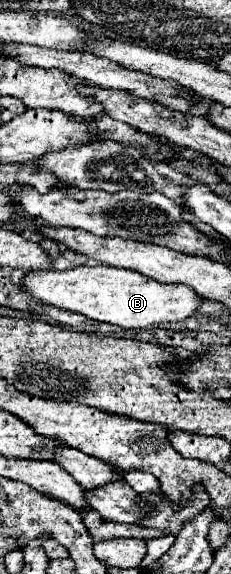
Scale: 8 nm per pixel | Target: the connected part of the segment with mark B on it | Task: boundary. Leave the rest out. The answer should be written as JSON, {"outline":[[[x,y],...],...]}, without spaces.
{"outline":[[[95,265],[95,267],[75,267],[71,271],[43,271],[27,273],[23,277],[25,287],[35,299],[55,305],[59,309],[81,313],[93,321],[113,323],[123,329],[147,329],[161,323],[175,323],[191,317],[203,297],[197,295],[187,285],[159,283],[131,269]]]}

